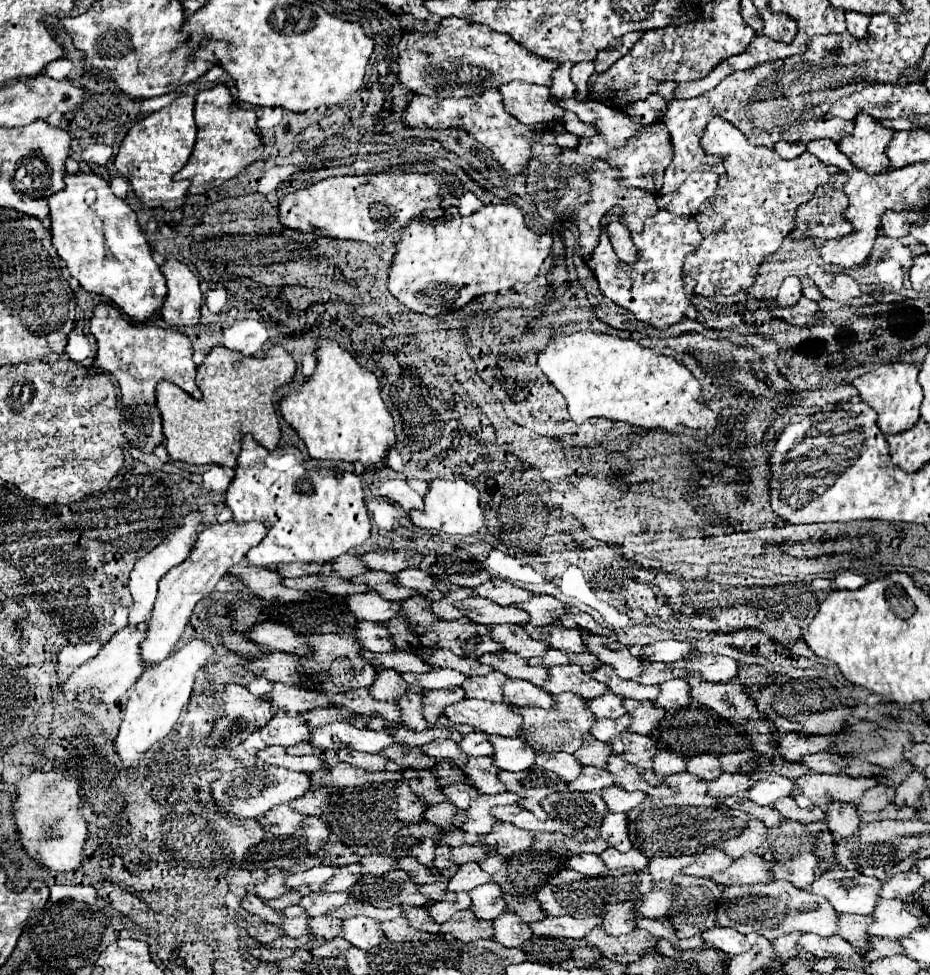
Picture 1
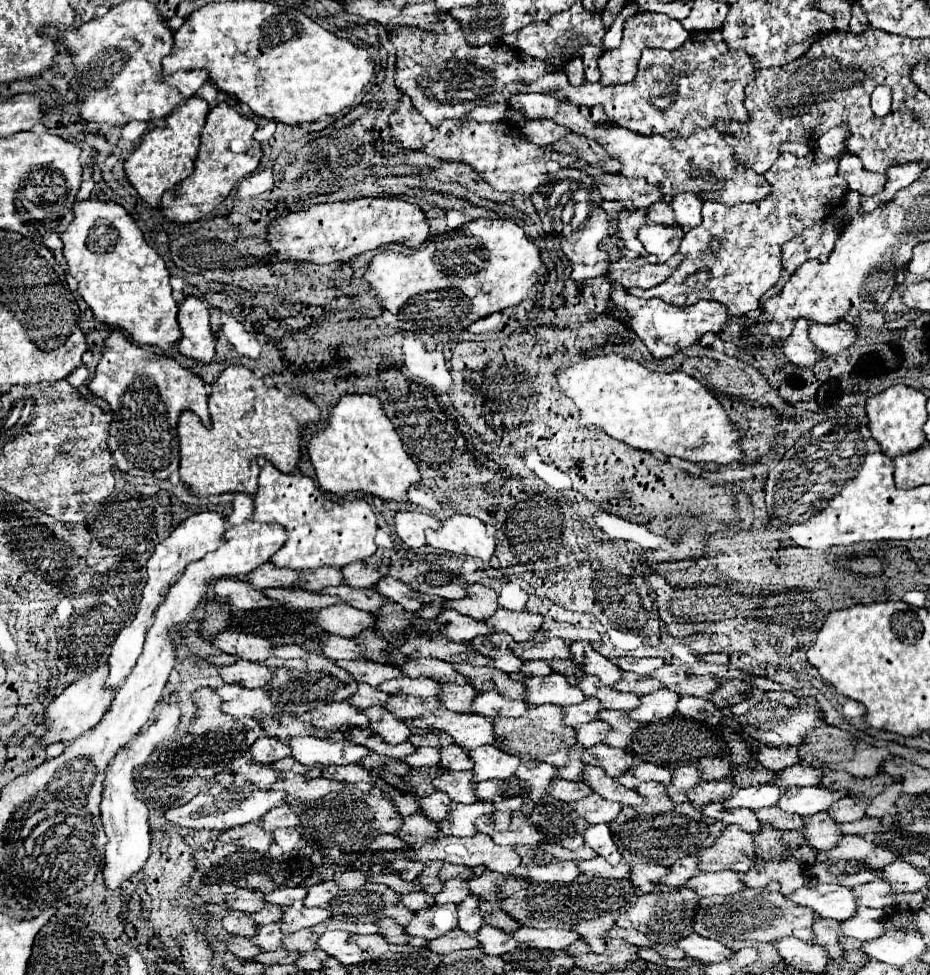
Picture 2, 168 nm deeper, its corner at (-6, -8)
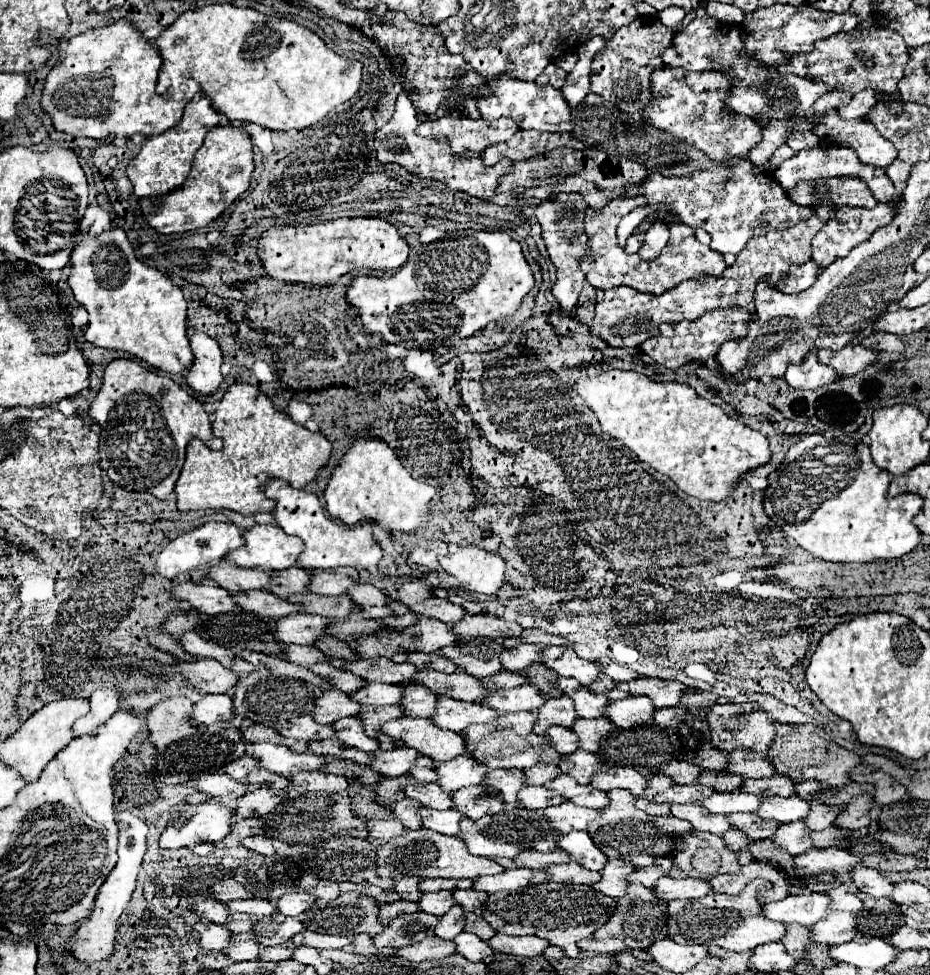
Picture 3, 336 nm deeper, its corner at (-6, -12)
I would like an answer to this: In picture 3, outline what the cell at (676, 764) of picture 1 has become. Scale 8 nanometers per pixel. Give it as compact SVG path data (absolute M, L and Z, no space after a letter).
M614 766L614 768L604 768L602 772L598 772L592 778L592 786L604 792L612 788L626 788L634 796L642 796L648 788L648 778L630 766Z

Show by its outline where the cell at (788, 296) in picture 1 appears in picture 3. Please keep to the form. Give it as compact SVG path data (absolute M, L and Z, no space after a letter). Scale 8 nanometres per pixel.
M810 350L810 354L806 354L806 362L790 364L786 370L786 382L798 390L814 390L818 386L834 382L836 378L838 378L838 372L830 370L830 366L818 362L814 350Z

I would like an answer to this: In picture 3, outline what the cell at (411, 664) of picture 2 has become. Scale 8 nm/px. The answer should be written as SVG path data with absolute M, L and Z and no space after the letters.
M388 658L378 660L358 660L352 664L346 664L344 670L350 670L352 674L358 674L364 680L370 682L388 682L388 684L412 684L410 678L418 672L418 668L410 662L396 664Z

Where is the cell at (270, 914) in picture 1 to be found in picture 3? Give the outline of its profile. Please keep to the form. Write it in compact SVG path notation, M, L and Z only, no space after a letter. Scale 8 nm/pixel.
M202 918L194 928L200 932L200 946L204 950L224 950L230 944L232 932L224 924L206 922L206 918Z

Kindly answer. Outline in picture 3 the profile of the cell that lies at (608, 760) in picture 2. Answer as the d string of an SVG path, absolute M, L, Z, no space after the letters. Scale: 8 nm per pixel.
M578 748L574 754L568 754L566 758L562 758L562 762L558 764L562 768L564 774L574 776L580 784L590 784L594 774L598 774L598 770L602 770L602 762L594 752L586 752L582 748Z

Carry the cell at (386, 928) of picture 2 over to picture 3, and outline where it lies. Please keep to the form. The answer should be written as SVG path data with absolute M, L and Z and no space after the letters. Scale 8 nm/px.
M358 934L352 942L354 942L354 952L358 954L380 954L380 948L374 946L374 940L370 934Z

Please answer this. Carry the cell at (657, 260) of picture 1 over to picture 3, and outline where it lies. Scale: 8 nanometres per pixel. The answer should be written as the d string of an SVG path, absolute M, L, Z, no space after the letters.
M728 308L728 310L710 310L702 318L694 322L678 322L678 324L660 324L660 334L644 340L640 350L648 354L654 362L666 368L678 368L686 362L706 362L710 356L716 356L720 346L726 340L746 336L746 326L754 316L742 308Z

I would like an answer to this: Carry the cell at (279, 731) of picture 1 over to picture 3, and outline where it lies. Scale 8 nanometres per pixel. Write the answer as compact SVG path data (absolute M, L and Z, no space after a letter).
M242 756L242 758L232 760L230 764L226 764L224 772L226 772L228 776L236 778L236 780L244 780L244 778L246 778L252 770L256 770L256 768L262 768L262 766L258 766L258 762L254 762L254 758Z

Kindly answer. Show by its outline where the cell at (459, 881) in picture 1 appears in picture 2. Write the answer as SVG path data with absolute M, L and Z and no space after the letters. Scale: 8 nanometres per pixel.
M456 878L456 880L446 880L442 892L438 892L434 898L436 898L436 904L446 904L446 902L460 904L468 894L470 894L468 882Z

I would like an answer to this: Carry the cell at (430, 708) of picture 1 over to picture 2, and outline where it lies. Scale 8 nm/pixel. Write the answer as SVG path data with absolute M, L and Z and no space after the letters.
M392 696L392 700L388 700L384 704L384 708L400 720L414 720L414 718L418 718L418 714L422 714L426 710L434 710L438 706L440 704L436 698L422 700L422 698L412 698L412 696Z

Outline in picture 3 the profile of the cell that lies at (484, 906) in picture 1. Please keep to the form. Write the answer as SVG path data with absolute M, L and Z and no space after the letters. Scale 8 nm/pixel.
M456 904L448 914L444 914L438 922L438 928L434 930L436 936L440 938L448 938L448 940L454 940L462 930L464 930L464 910Z

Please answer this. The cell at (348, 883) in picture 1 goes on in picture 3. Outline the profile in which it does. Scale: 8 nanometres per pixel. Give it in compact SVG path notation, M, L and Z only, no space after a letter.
M296 892L296 894L284 894L280 900L278 900L278 906L276 910L286 914L286 916L302 916L312 904L316 902L316 896L312 896L310 892Z

